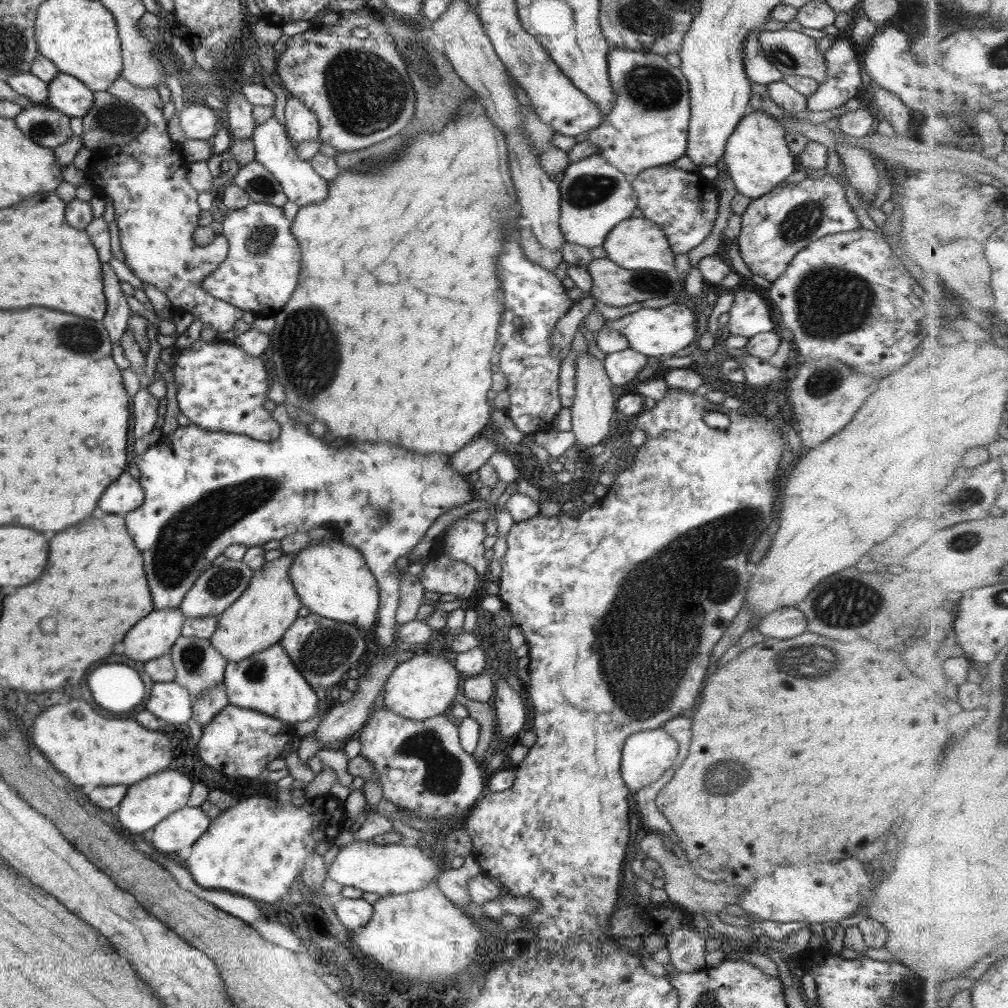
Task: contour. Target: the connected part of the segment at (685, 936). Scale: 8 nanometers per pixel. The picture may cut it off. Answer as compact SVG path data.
M674 929L668 933L667 948L675 973L694 972L706 967L706 939L692 929Z

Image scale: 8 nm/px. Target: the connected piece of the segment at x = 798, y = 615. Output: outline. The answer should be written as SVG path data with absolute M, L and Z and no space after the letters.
M785 606L766 614L755 627L766 638L788 640L804 634L807 631L807 621L801 610L794 606Z

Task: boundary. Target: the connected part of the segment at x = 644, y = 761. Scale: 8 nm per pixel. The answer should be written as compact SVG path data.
M662 726L654 730L642 730L631 734L624 743L621 754L621 777L630 790L640 790L655 783L674 765L678 758L679 744Z

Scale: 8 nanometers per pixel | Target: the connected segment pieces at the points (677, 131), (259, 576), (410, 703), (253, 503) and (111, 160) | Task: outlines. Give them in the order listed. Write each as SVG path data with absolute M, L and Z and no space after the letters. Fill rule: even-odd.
M615 48L611 52L607 53L608 57L608 74L610 82L614 88L616 94L614 107L610 111L610 115L602 121L596 129L590 131L590 136L588 136L588 142L596 148L596 154L602 156L606 162L609 162L612 166L615 166L618 170L622 171L625 175L633 177L639 173L639 171L646 170L647 168L654 168L660 165L667 165L673 163L675 160L678 160L682 155L685 154L686 148L688 147L688 128L689 120L691 115L691 106L690 106L690 90L689 82L687 78L682 74L681 68L674 67L668 60L660 54L656 53L646 53L638 51L631 51L628 49Z
M283 553L276 560L264 562L260 570L253 571L250 584L240 594L240 598L234 604L230 604L228 610L218 617L218 626L209 640L212 646L226 658L228 663L240 662L244 658L250 658L250 655L262 652L262 650L276 644L276 642L280 642L284 632L298 619L298 611L301 609L302 604L288 574L292 559L294 559L294 554Z
M419 652L412 658L400 662L382 688L384 707L388 707L397 715L417 721L425 721L444 714L448 708L452 708L458 694L458 685L464 679L454 666L453 655L450 652L439 655Z
M278 405L274 411L271 412L272 418L280 425L280 434L278 438L270 442L262 442L247 437L246 435L234 434L226 431L207 431L201 429L195 424L179 427L172 432L172 434L163 434L162 438L151 445L141 455L134 456L134 464L140 470L138 478L144 491L144 502L142 506L138 506L136 510L132 510L126 516L126 528L132 534L138 550L142 550L142 558L144 558L144 568L146 568L146 576L148 576L148 584L150 584L150 592L152 592L152 602L154 608L158 610L179 608L180 603L184 600L185 594L192 588L194 582L198 577L212 566L214 559L222 554L231 544L244 544L246 546L264 546L270 540L282 540L285 536L290 536L295 532L307 531L310 534L316 535L324 533L326 522L334 522L338 524L341 533L339 535L340 542L353 546L358 552L362 553L368 568L372 571L379 586L380 607L377 613L378 622L376 624L376 644L380 650L386 651L387 648L394 642L394 627L398 623L395 615L400 605L400 581L402 581L403 574L396 567L395 562L400 556L408 556L420 539L426 534L426 531L433 522L442 514L469 503L471 500L478 498L479 494L472 487L468 478L458 475L452 470L450 456L446 454L418 454L418 452L406 452L400 450L396 446L390 444L358 444L358 446L342 446L340 450L331 446L330 442L322 440L313 436L308 430L308 424L300 421L295 421L290 417L288 409L284 405Z
M122 76L106 91L136 105L148 121L141 134L126 142L124 147L110 143L103 150L94 151L95 158L86 170L92 169L92 174L100 178L102 184L98 192L112 199L125 263L136 278L166 294L174 314L189 311L194 321L200 320L204 327L214 329L217 334L233 330L243 310L214 298L200 285L228 257L227 238L220 234L213 244L206 246L198 246L193 241L202 211L197 202L199 192L188 182L188 162L182 159L180 144L172 142L169 136L159 92L134 86Z

